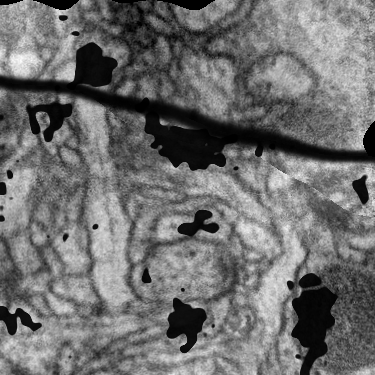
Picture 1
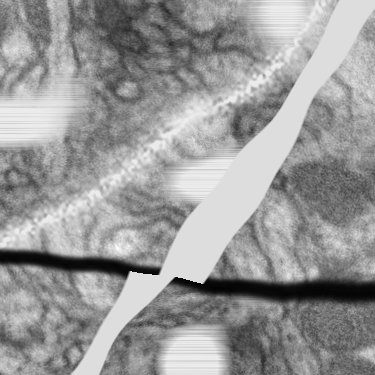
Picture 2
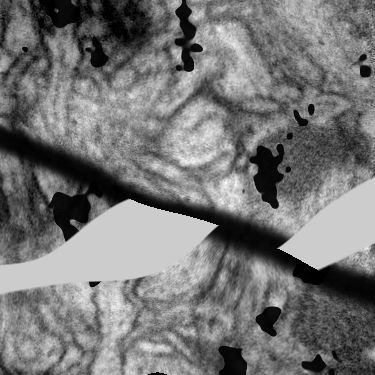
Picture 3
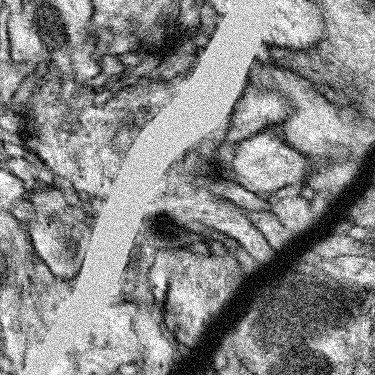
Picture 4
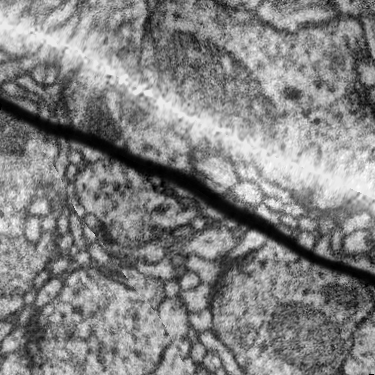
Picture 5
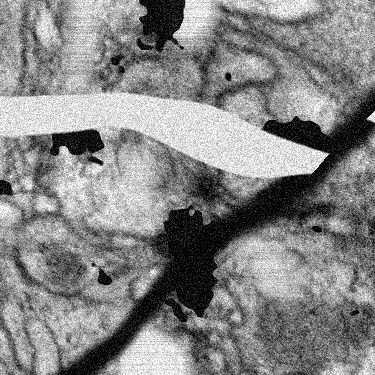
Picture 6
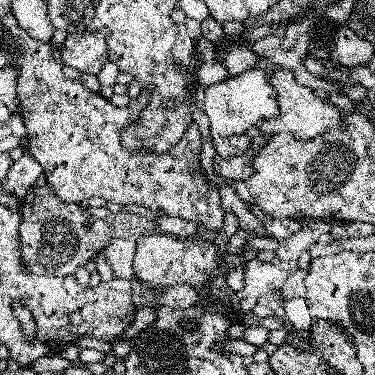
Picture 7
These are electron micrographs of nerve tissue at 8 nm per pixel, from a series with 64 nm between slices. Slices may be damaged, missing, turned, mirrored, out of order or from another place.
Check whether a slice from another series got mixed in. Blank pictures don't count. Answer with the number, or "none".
5

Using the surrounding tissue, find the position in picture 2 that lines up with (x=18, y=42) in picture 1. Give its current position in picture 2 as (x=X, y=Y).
(x=11, y=32)

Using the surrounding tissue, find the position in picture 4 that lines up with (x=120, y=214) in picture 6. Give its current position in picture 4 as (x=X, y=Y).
(x=98, y=179)

